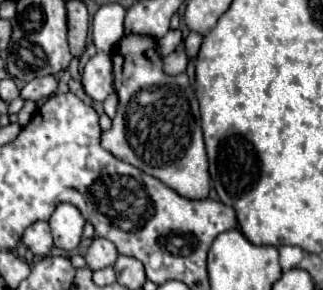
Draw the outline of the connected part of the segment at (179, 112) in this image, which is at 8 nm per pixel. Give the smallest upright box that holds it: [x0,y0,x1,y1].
[101,33,211,199]

